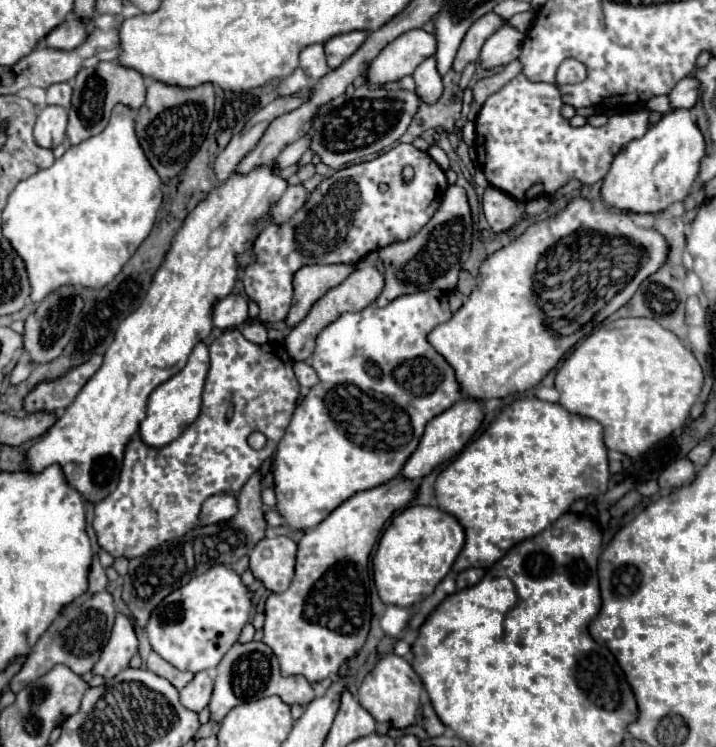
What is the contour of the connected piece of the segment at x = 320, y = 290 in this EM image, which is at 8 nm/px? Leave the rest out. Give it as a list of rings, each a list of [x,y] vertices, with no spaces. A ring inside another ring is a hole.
[[[310,265],[300,267],[293,278],[292,307],[285,320],[287,328],[291,330],[304,317],[312,305],[332,287],[340,285],[356,265]]]

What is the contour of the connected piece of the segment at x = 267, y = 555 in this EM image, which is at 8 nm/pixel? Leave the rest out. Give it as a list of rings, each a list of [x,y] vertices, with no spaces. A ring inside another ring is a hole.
[[[288,537],[262,539],[250,553],[248,569],[272,593],[282,593],[294,577],[296,543]]]

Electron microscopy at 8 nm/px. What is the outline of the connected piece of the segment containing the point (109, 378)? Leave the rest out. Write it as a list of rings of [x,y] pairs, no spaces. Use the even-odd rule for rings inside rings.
[[[258,167],[248,175],[230,175],[226,183],[216,187],[210,197],[196,205],[196,209],[186,217],[180,231],[172,239],[172,247],[164,257],[162,267],[156,271],[152,285],[142,301],[142,305],[130,313],[116,331],[112,345],[104,353],[102,367],[88,379],[74,403],[64,409],[56,425],[38,443],[34,443],[26,453],[26,467],[30,473],[42,473],[48,465],[60,465],[66,481],[86,499],[88,503],[100,503],[108,493],[116,491],[120,477],[120,461],[124,459],[124,449],[128,441],[138,433],[140,421],[146,417],[148,395],[164,381],[180,373],[194,345],[206,339],[212,331],[212,307],[220,297],[226,297],[238,277],[236,253],[246,251],[256,239],[258,231],[252,223],[262,223],[268,207],[282,197],[288,183],[272,175],[270,167]]]

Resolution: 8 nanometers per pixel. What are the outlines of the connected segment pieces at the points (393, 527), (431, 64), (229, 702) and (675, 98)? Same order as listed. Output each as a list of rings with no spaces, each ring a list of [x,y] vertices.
[[[428,505],[406,507],[386,527],[384,535],[380,537],[376,555],[372,557],[374,583],[376,583],[380,599],[386,605],[398,605],[398,607],[412,607],[418,601],[426,599],[428,595],[434,593],[434,587],[450,573],[450,569],[452,569],[462,547],[464,547],[464,529],[450,513],[446,513],[438,507],[428,507]]]
[[[434,57],[424,59],[416,71],[414,71],[414,81],[416,81],[416,93],[420,95],[422,101],[434,103],[442,95],[442,77],[436,71],[436,61]]]
[[[234,643],[232,649],[224,655],[224,659],[220,661],[218,669],[216,669],[216,679],[214,679],[214,693],[212,693],[212,701],[208,705],[210,709],[210,721],[220,723],[224,719],[224,715],[242,703],[248,703],[254,699],[262,699],[262,697],[270,697],[270,695],[278,695],[286,705],[308,705],[310,701],[316,699],[316,693],[312,689],[312,685],[296,675],[296,677],[282,677],[280,669],[278,669],[278,661],[274,657],[274,653],[270,651],[270,647],[266,647],[264,643]]]
[[[684,77],[668,95],[670,109],[692,109],[698,99],[698,81],[694,77]]]

